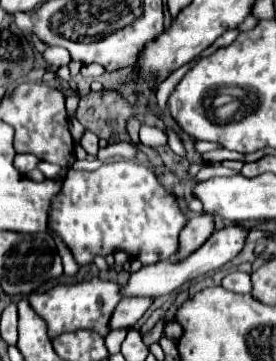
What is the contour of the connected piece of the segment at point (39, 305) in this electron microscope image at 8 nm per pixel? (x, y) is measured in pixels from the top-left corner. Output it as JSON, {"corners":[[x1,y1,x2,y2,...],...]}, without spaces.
{"corners":[[93,278,89,282,81,282,81,284,63,284,63,286,55,286,45,294,33,294,29,296,29,304,31,308,45,320,47,324,47,334,49,338,57,338,65,332,75,332,75,330,95,330,101,336,107,336,109,332,109,318,115,310,115,306,119,304,121,296,119,296,119,284,115,282,107,282,107,280,99,280]]}

